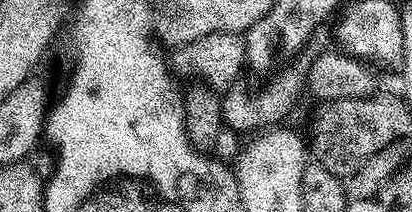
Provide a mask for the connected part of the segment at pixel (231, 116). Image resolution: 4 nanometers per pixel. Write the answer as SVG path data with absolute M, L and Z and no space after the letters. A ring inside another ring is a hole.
M323 25L317 27L306 40L301 54L297 56L296 61L281 68L273 77L267 78L266 83L259 89L255 95L249 95L241 85L225 92L221 96L222 101L222 122L227 128L234 131L254 131L259 129L270 129L275 125L281 124L282 119L290 111L290 102L298 95L304 85L304 69L312 65L312 61L321 51L327 50L332 43L332 31L329 26Z

